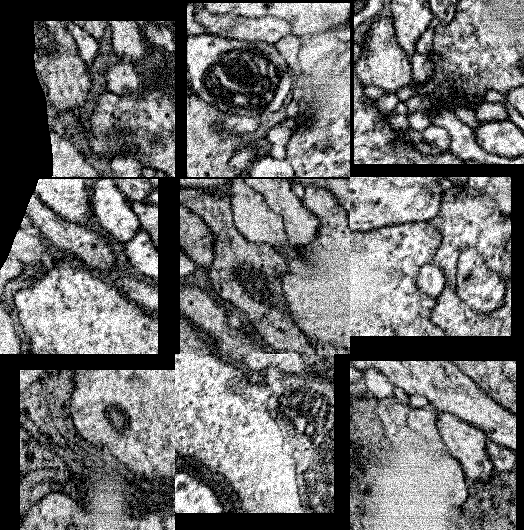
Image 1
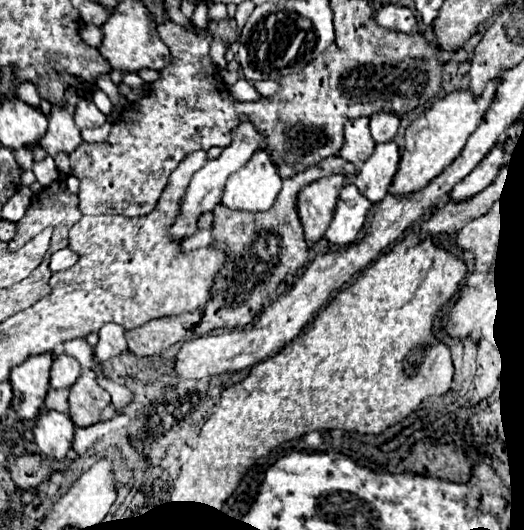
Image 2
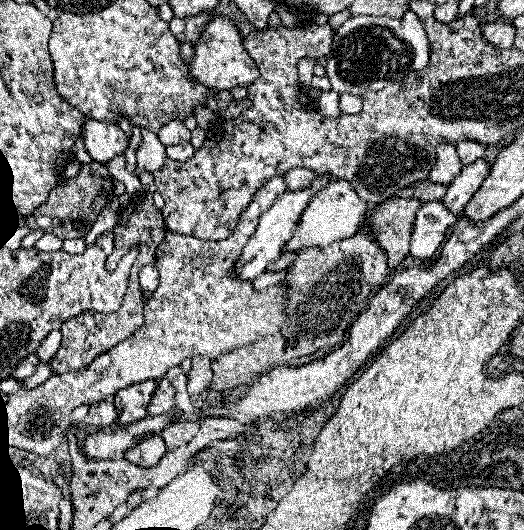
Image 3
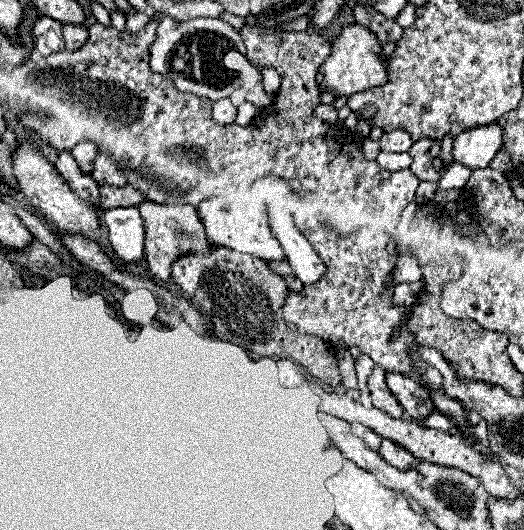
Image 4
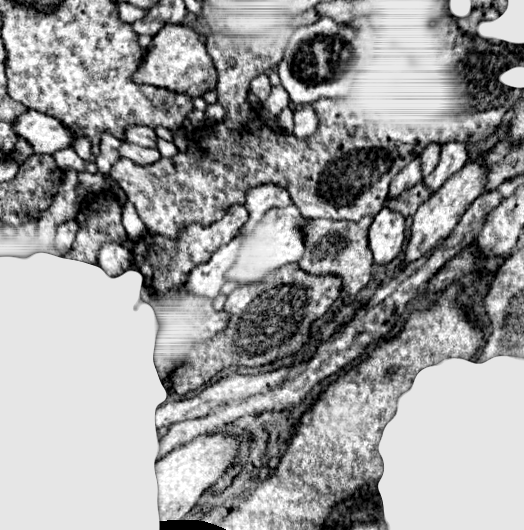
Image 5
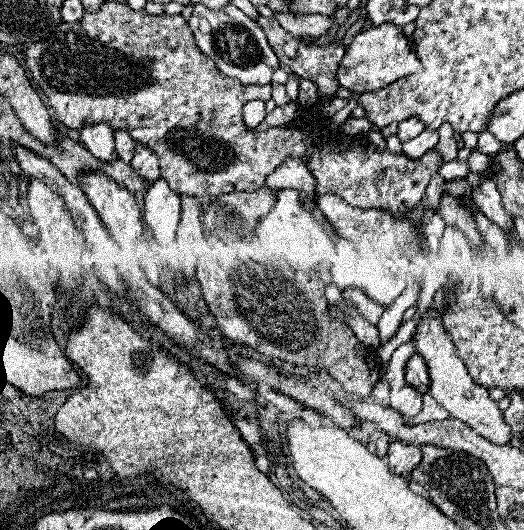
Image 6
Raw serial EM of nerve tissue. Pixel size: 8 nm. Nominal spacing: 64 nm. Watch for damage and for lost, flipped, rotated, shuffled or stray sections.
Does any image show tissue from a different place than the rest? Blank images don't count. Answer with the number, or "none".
none

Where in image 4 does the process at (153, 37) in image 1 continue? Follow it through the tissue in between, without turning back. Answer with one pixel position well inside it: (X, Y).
(133, 23)

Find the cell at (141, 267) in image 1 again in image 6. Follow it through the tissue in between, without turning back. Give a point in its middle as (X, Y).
(161, 209)

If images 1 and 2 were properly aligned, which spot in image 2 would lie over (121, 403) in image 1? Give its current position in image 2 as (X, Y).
(406, 352)

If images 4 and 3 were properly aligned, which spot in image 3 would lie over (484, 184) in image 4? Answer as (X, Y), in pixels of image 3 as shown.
(93, 178)

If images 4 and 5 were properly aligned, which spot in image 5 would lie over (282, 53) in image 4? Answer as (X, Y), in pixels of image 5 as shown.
(249, 52)

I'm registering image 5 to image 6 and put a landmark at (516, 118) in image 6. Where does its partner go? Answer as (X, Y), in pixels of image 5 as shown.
(32, 132)

